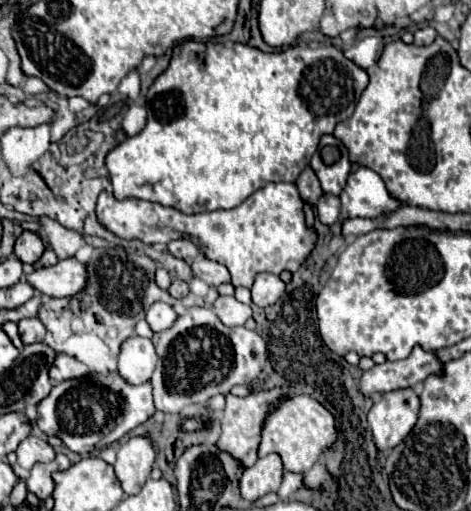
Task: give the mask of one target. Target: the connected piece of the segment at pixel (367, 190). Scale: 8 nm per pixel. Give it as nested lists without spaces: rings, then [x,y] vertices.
[[[359,167],[349,175],[341,191],[341,219],[347,217],[379,217],[397,209],[401,203],[393,199],[383,179],[367,167]]]

